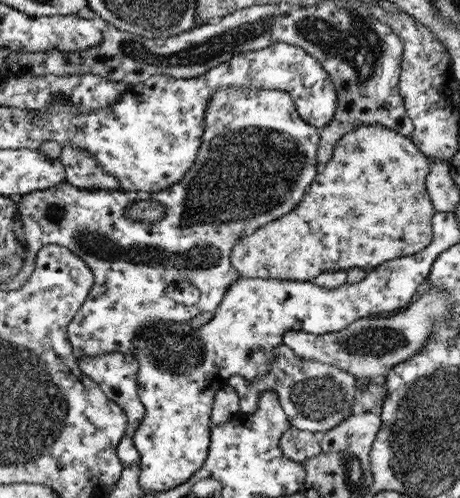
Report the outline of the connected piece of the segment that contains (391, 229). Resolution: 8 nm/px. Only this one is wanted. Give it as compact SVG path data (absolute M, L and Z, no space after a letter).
M359 125L337 141L330 160L315 176L295 209L241 237L233 245L231 264L241 272L241 277L249 279L309 281L323 271L346 271L349 267L367 267L370 271L383 262L415 255L434 237L434 207L425 184L429 169L429 158L410 137L381 125Z

